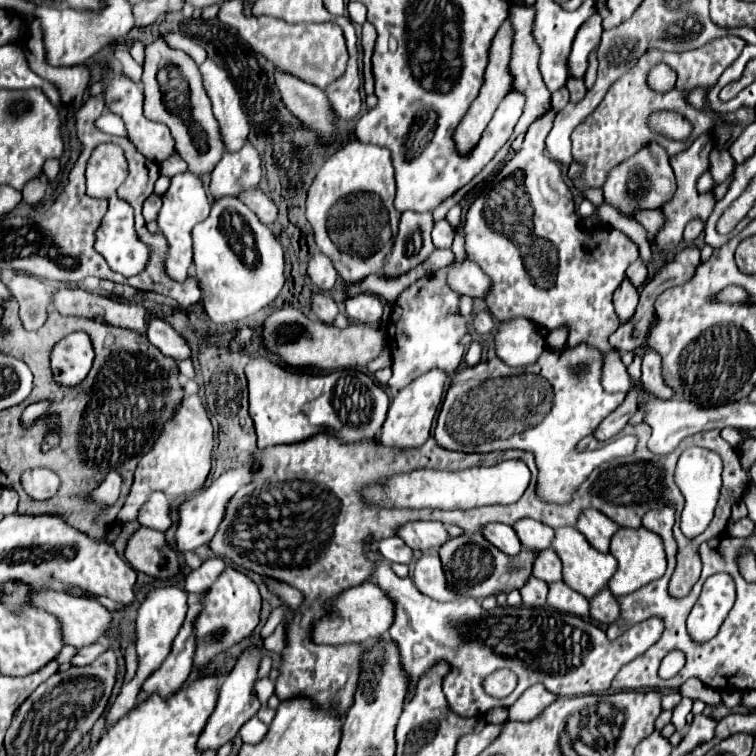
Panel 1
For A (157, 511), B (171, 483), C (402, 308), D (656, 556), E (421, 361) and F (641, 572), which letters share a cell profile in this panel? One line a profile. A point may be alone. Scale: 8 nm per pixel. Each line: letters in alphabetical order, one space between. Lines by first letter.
A
B
C E
D F

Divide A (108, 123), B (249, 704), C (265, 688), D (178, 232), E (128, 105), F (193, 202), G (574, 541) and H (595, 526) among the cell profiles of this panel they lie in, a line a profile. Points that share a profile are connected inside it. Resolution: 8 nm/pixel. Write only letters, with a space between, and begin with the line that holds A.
A
B
C
D F
E
G
H

